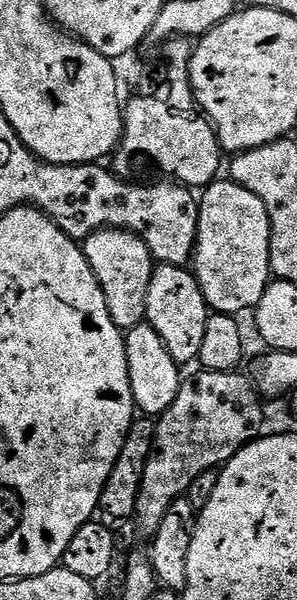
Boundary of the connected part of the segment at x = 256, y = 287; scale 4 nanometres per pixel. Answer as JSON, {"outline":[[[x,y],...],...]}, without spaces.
{"outline":[[[215,180],[201,191],[198,208],[198,240],[194,244],[192,273],[197,278],[200,292],[204,292],[204,300],[211,311],[236,315],[244,308],[258,307],[266,287],[272,281],[270,221],[260,196],[248,192],[248,188],[229,180]]]}

